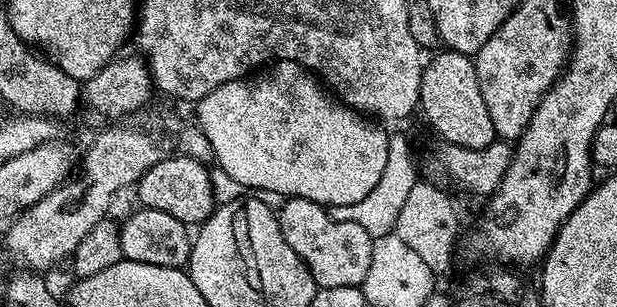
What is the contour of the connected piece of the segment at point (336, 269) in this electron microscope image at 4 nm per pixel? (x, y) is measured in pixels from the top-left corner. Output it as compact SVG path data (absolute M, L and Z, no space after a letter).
M289 197L278 210L280 230L296 252L297 258L308 270L307 276L315 279L319 288L363 286L366 271L370 271L372 243L374 238L357 223L330 219L325 206L310 199Z

